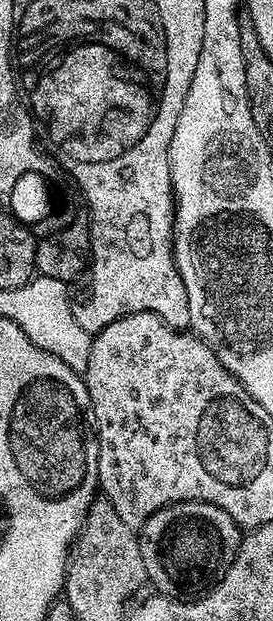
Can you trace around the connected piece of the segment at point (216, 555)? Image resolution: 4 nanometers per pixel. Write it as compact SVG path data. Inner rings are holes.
M194 499L188 503L171 503L153 513L138 536L147 579L155 586L152 588L171 599L194 601L217 586L229 565L233 565L241 542L241 529L225 509Z

